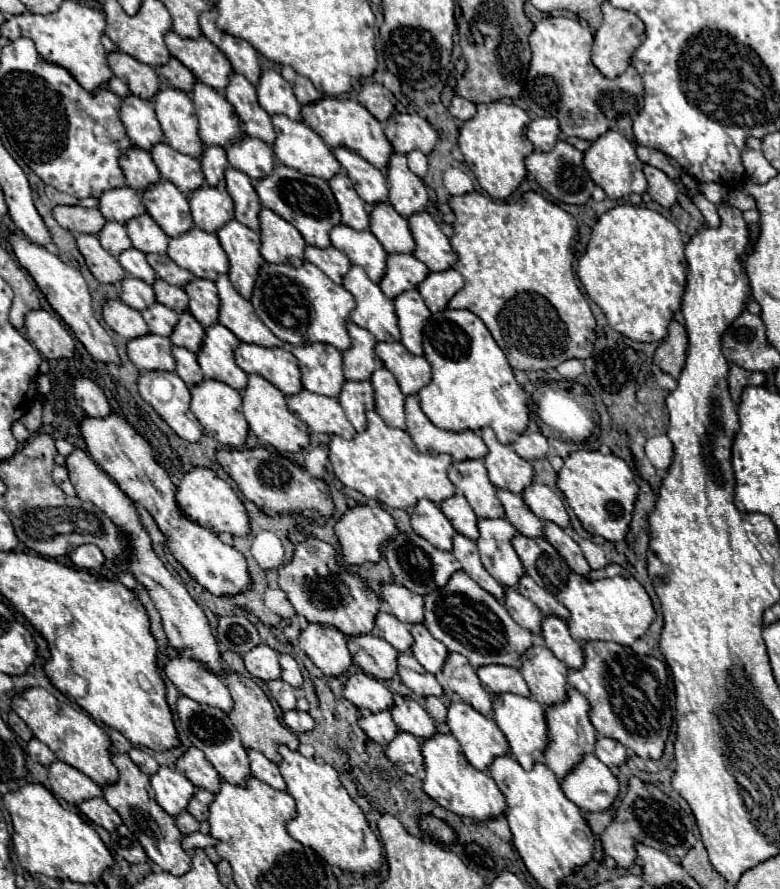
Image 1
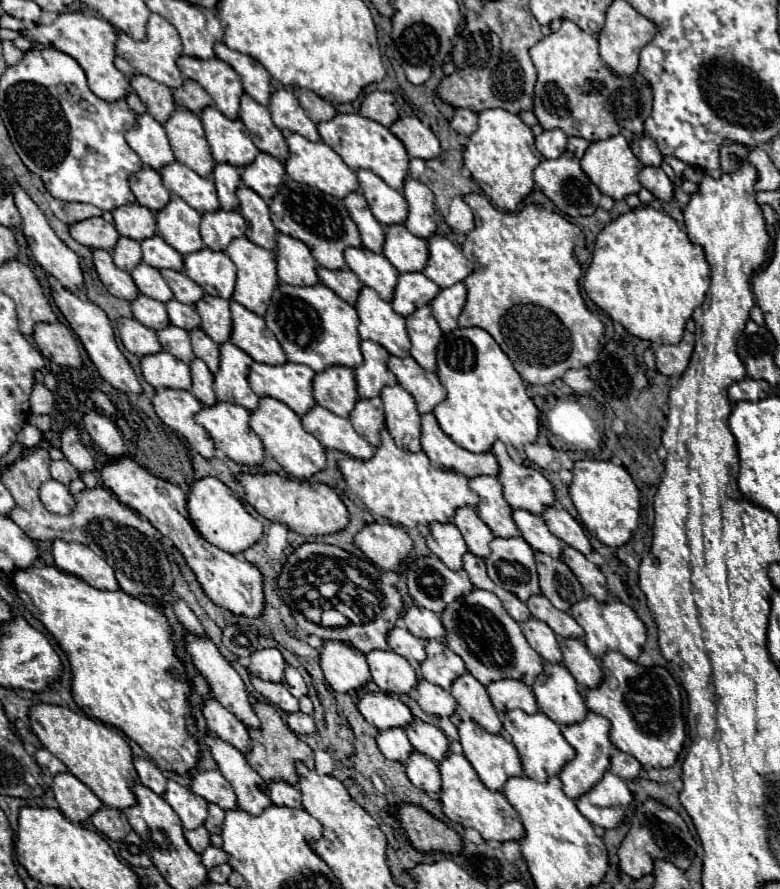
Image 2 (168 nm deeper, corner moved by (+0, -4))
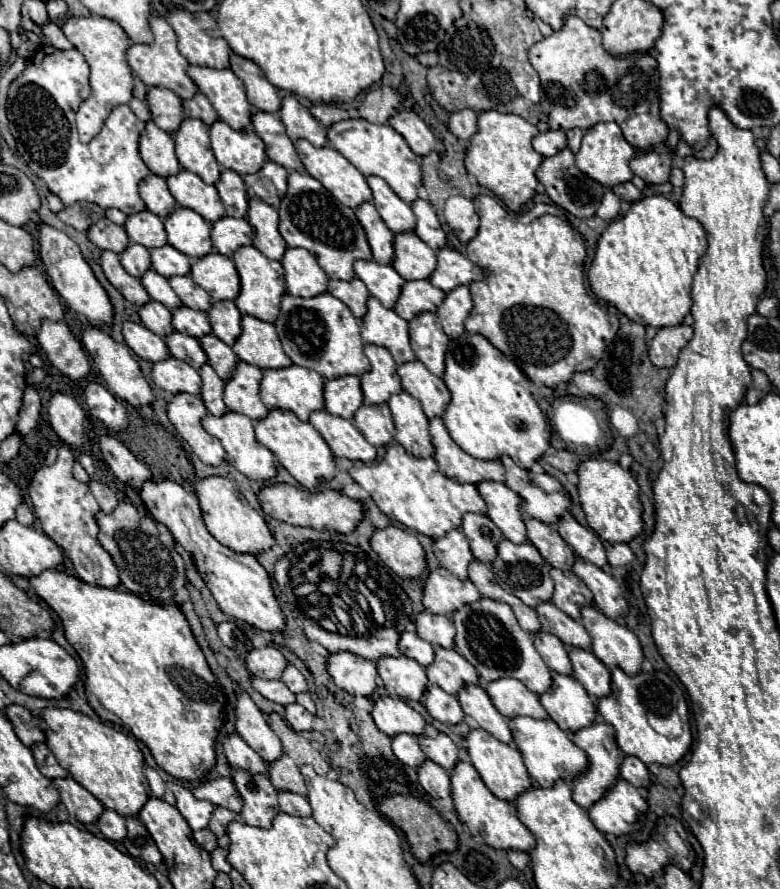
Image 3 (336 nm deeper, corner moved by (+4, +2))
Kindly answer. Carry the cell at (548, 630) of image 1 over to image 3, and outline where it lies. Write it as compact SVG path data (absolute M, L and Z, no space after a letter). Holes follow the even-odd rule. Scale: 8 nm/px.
M567 647L571 665L573 665L573 677L585 687L585 691L591 697L609 695L611 687L611 673L605 663L601 663L589 649L579 647Z

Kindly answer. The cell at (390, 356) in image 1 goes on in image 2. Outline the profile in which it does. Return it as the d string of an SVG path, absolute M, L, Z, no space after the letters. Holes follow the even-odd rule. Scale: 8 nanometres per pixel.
M391 355L389 369L397 377L399 385L413 395L421 415L431 413L441 401L447 399L447 391L439 383L439 377L435 373L429 373L423 367L419 367L413 357L401 359L401 357Z

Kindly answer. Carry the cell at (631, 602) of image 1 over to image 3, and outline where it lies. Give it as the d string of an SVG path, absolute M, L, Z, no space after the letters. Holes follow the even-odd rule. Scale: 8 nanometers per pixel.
M595 605L581 607L581 623L593 639L591 651L607 667L621 667L629 675L641 671L643 649L631 629L619 625L617 621L601 613Z

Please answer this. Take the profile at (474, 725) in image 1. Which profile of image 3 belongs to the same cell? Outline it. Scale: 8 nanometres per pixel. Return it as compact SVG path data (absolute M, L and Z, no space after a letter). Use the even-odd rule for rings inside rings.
M483 729L469 731L465 741L467 741L467 751L469 751L473 767L477 769L483 783L487 785L487 789L495 797L499 797L503 801L515 801L517 795L521 795L525 789L531 787L531 777L529 777L525 765L523 765L521 751L513 743L503 743L503 741L495 739L493 735L489 735Z

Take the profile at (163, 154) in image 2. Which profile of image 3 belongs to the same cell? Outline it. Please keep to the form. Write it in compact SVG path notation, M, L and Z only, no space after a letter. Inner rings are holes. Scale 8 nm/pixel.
M147 121L145 131L141 131L139 153L149 171L159 177L167 177L181 171L173 149L173 137L167 131L159 129L153 121Z

